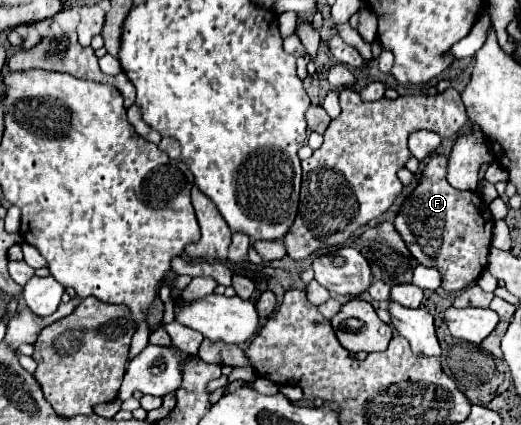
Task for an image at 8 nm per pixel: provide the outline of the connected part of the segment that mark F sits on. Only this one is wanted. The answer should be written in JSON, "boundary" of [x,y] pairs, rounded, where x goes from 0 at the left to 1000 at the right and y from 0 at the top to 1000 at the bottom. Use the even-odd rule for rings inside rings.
{"boundary":[[[852,365],[825,369],[810,402],[806,435],[779,468],[764,501],[756,534],[779,567],[787,595],[802,619],[841,628],[848,642],[848,675],[856,685],[883,685],[902,671],[933,633],[944,567],[948,515],[929,468],[910,449],[879,449],[856,421],[860,374]]]}

